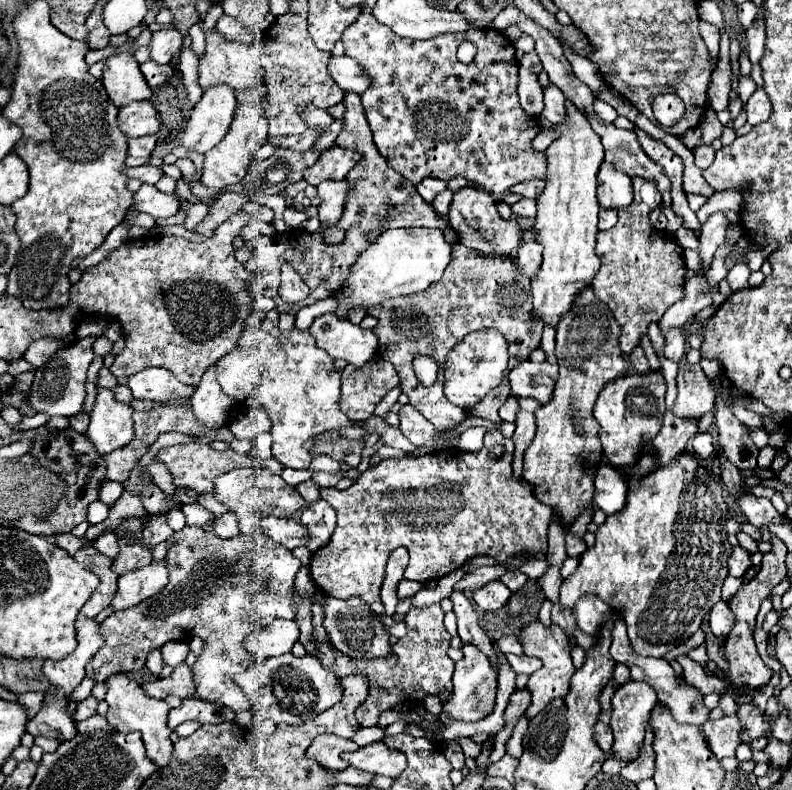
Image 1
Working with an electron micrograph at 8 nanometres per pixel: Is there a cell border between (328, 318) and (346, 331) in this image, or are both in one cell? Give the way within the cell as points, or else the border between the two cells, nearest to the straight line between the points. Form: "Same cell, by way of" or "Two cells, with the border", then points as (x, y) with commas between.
Same cell, by way of (337, 326)

